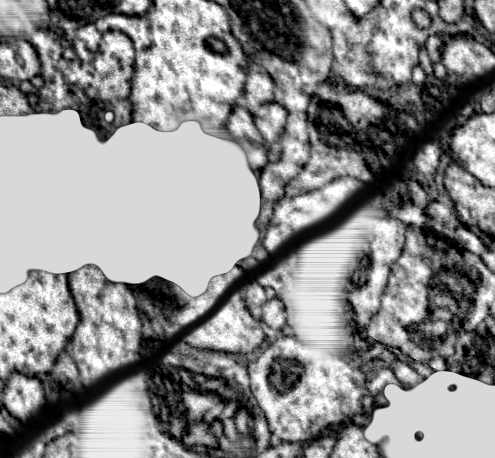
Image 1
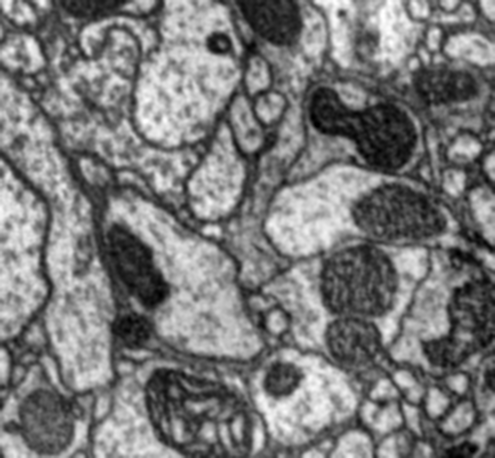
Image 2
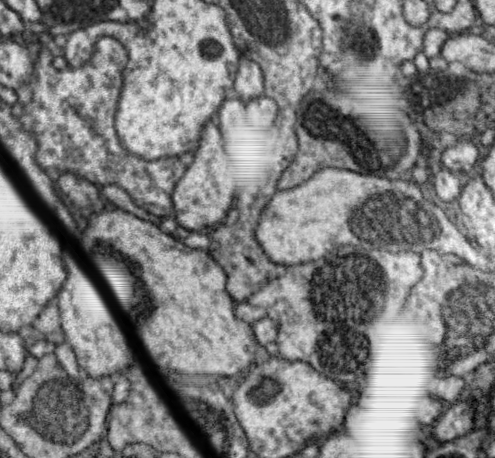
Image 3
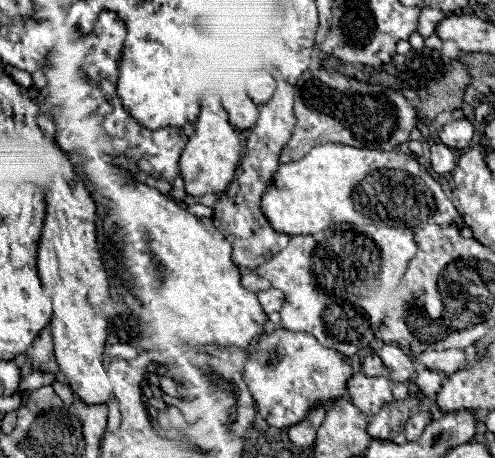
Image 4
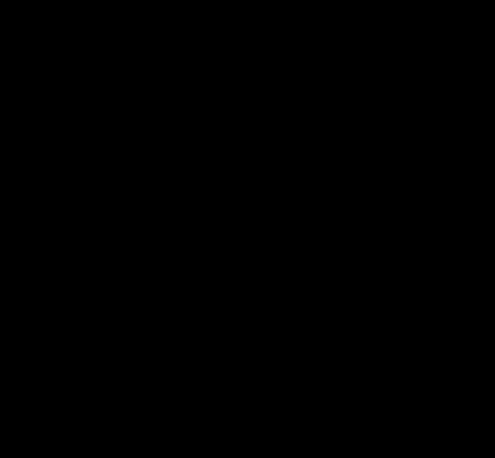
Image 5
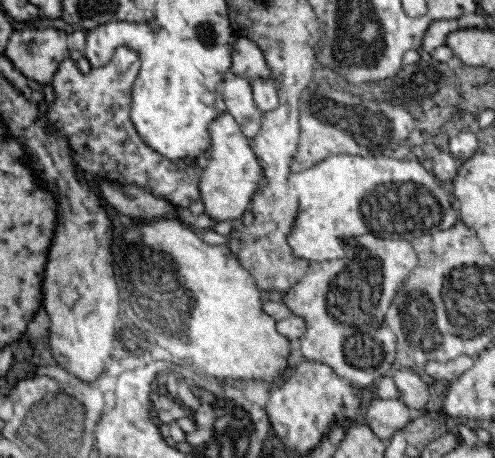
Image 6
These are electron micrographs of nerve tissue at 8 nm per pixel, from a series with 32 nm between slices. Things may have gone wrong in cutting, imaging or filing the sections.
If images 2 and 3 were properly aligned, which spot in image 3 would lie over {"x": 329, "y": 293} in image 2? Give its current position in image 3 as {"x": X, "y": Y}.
{"x": 318, "y": 301}

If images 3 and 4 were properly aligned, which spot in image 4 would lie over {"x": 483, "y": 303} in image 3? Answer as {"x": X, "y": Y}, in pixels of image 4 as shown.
{"x": 478, "y": 279}

